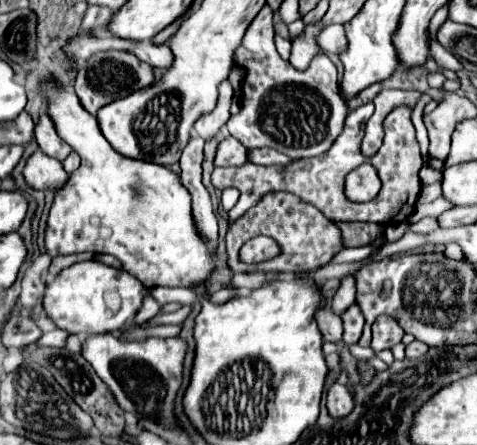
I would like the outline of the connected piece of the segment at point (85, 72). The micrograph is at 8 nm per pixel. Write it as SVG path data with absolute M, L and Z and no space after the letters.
M104 51L104 53L96 53L92 55L80 69L76 75L76 95L80 99L80 105L90 113L96 115L96 111L116 99L122 99L142 87L148 87L154 83L154 73L152 67L144 61L140 61L132 51Z

